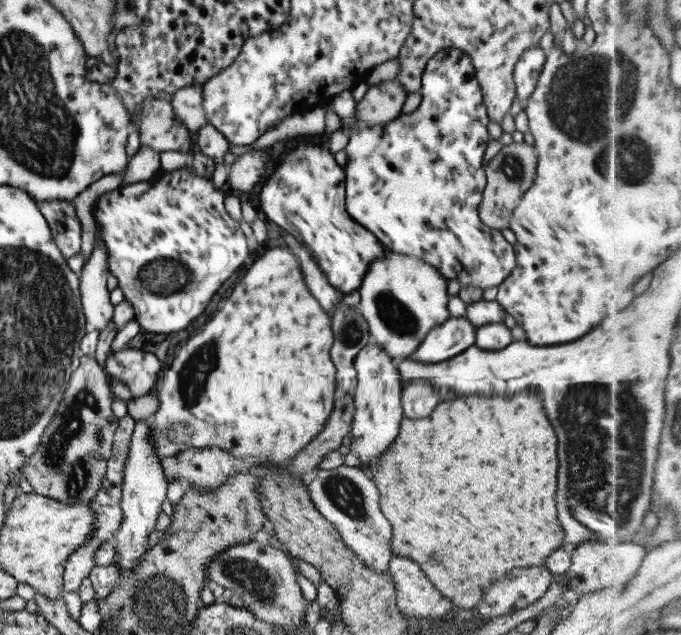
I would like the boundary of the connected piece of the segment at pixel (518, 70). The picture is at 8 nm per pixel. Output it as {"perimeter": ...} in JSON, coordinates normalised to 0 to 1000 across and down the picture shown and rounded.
{"perimeter":[[[790,71],[769,79],[759,94],[752,115],[752,129],[756,135],[756,151],[765,162],[765,172],[771,172],[777,151],[786,139],[791,117],[800,96],[800,88]]]}

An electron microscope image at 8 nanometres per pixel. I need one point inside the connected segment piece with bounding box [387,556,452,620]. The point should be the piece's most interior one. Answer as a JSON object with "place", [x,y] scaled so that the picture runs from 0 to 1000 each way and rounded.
{"place":[609,940]}

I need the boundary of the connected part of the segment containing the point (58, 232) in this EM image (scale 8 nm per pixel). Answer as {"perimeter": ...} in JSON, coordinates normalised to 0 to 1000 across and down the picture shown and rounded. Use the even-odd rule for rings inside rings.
{"perimeter":[[[107,317],[56,318],[54,331],[65,340],[81,387],[95,408],[116,398],[119,354],[110,340]]]}

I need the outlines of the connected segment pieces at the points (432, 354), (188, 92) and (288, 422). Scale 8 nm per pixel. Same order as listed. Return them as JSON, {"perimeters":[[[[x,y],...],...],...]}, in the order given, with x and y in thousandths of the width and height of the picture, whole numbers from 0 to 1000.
{"perimeters":[[[[659,499],[624,524],[599,564],[621,573],[656,567],[696,542],[699,515],[680,499]]],[[[297,132],[260,140],[248,157],[258,186],[282,209],[304,195],[298,172]]],[[[405,387],[401,394],[392,394],[389,400],[377,400],[374,413],[366,420],[358,435],[345,447],[344,454],[327,482],[313,494],[313,501],[301,507],[291,526],[278,532],[272,545],[266,545],[266,554],[254,561],[244,578],[233,589],[229,611],[223,614],[231,620],[231,644],[216,661],[219,668],[219,696],[228,702],[228,718],[236,728],[244,756],[260,756],[266,762],[273,762],[276,769],[289,769],[292,775],[304,775],[310,769],[319,769],[325,759],[330,759],[333,750],[351,745],[366,745],[369,737],[380,731],[413,732],[424,728],[452,696],[460,693],[473,677],[477,663],[486,652],[490,635],[492,587],[493,580],[483,561],[483,545],[489,539],[489,526],[483,520],[483,501],[477,488],[454,466],[451,450],[445,447],[445,431],[439,422],[436,406],[430,403],[421,389]]]]}

